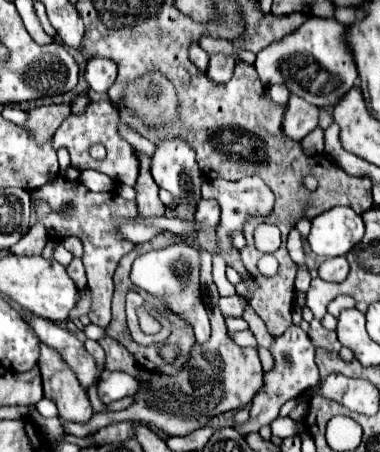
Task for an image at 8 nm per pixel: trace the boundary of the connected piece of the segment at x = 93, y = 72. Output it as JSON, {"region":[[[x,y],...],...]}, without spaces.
{"region":[[[90,58],[84,70],[84,78],[96,92],[106,92],[116,80],[116,64],[104,58]]]}

